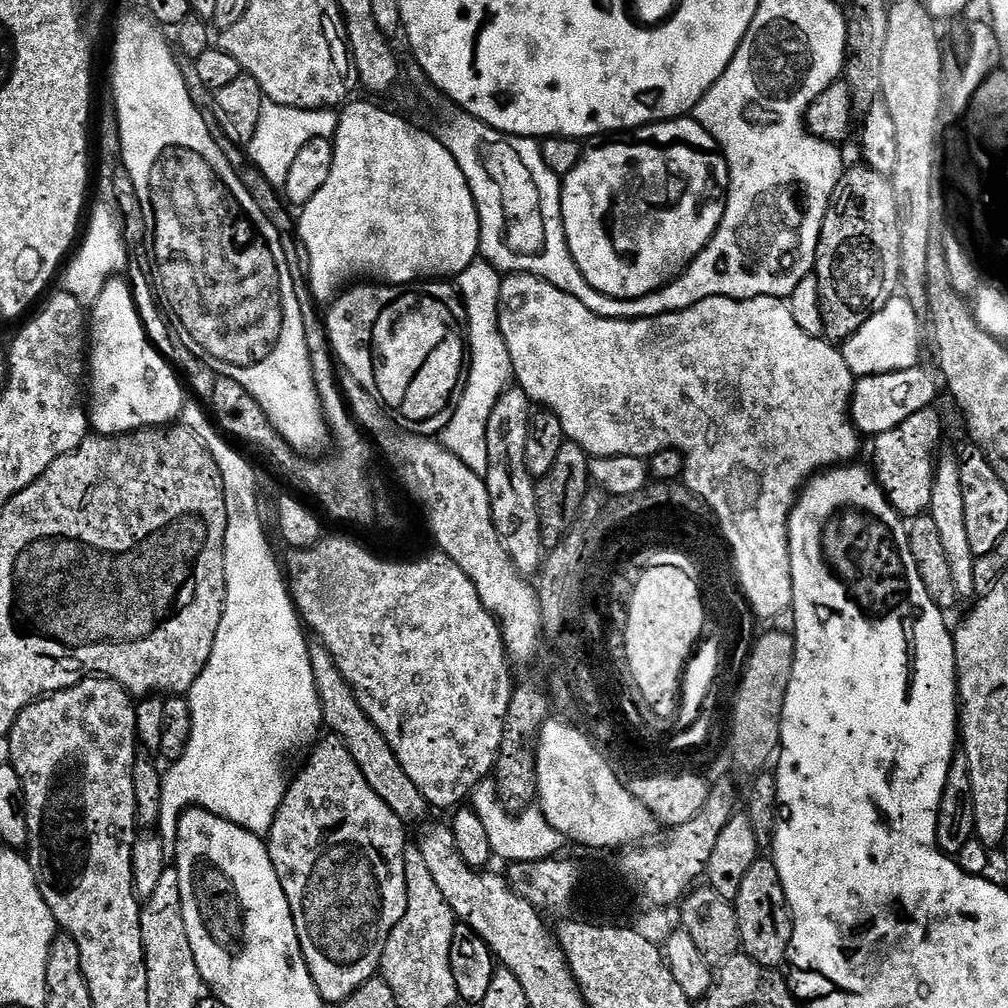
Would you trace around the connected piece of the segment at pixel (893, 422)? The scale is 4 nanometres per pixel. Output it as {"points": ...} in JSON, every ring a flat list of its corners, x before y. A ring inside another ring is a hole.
{"points":[[913,366,907,368,906,371,870,375,857,379,854,384,850,408,853,425,863,435,880,435,898,427,916,412,931,407,935,403,934,400,938,392,937,377,934,374,933,376,919,366]]}

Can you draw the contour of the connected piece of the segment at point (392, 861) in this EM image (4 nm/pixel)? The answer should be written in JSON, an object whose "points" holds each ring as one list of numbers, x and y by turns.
{"points":[[331,734,325,737,315,741,316,749,309,754,304,769,293,780,291,777,285,787,276,817,266,833,266,843,278,882,282,882,282,890,290,902,306,966,321,993,329,994,343,993,349,987,344,971,367,954,384,920,384,912,401,911,408,899,408,883,404,873,406,825,370,790,370,782,362,778,358,762,350,758,350,750,346,750,343,742]]}

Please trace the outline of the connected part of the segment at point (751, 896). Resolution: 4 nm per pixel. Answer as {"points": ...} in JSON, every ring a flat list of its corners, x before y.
{"points":[[757,858,752,861,742,878,734,903,738,940,741,945,744,943,743,951,765,966,779,965,779,960,783,961,789,951,792,929,788,899,778,878,778,870,771,859]]}

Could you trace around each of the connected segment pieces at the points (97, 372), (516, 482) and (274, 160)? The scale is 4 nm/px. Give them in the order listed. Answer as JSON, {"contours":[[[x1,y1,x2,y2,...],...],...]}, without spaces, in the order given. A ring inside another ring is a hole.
{"contours":[[[111,279,90,308,90,343,86,348,86,376,90,381,90,428,101,436,123,436,125,432,138,432,142,428,171,425,181,419,186,403,185,385,177,369,165,359,161,349,159,352,148,341,148,332,140,321,142,312,133,296,131,283,127,279,120,279]],[[509,387,497,395,496,404,488,415,488,425,485,430,488,455,486,483,490,494,492,525,502,546,507,550,512,565,524,578,535,577,540,571,542,561,536,484,524,466,524,450,530,423,528,408,530,409,530,401,519,387]],[[265,102,258,118,258,130,254,130,254,138,246,145,247,155,271,184,282,186,291,163,298,158,298,150,315,140,327,140,335,136,339,121,339,115,331,108,295,108]]]}

